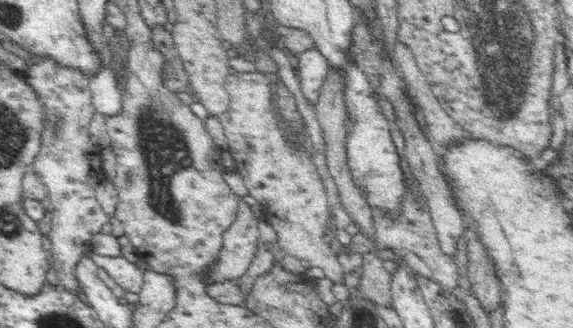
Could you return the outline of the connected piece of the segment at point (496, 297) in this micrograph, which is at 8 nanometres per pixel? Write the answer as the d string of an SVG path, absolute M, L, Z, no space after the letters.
M470 240L466 246L468 256L468 280L471 297L480 302L482 310L490 312L502 306L500 284L494 276L494 264L490 262L484 246L478 240Z

